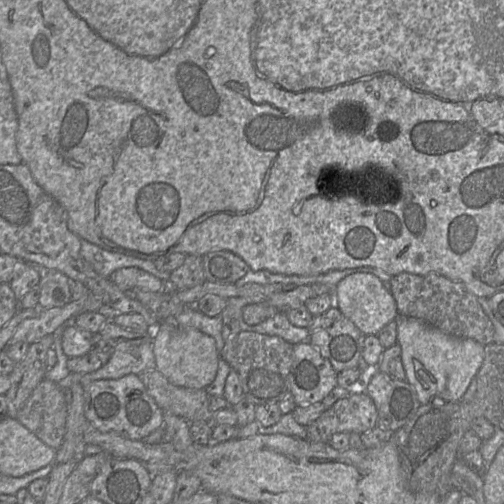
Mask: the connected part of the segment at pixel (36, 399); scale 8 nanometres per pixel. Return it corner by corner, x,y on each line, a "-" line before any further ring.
43,379
20,407
16,420
49,447
57,450
66,430
67,405
63,389

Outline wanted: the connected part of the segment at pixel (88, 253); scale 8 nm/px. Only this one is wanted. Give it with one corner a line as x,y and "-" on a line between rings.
85,239
80,240
80,255
92,265
94,271
100,277
105,279
108,279
114,271
127,267
144,270
167,284
170,278
170,273
159,271
153,260
144,260
122,253
111,252

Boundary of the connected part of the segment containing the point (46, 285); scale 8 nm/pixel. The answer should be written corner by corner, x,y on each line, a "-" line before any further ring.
43,270
38,287
40,289
38,300
40,310
62,307
71,301
71,280
60,271

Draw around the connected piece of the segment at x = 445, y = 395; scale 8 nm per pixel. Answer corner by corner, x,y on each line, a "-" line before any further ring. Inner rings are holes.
398,316
396,321
397,343
402,350
401,358
406,381
414,387
419,402
423,405
432,401
458,401
462,399
483,363
484,345
472,339
448,335
416,318

